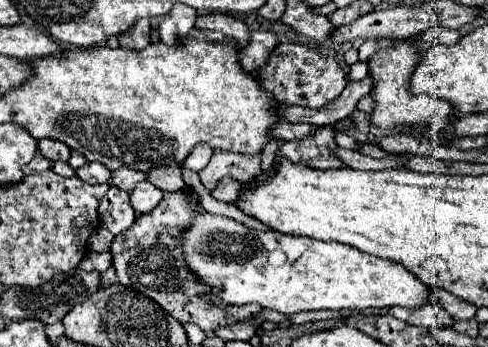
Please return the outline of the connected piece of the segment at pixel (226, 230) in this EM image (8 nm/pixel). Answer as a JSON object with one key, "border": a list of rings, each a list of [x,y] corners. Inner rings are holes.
{"border":[[[202,212],[200,218],[196,218],[196,222],[192,222],[192,226],[188,228],[188,234],[184,234],[184,238],[180,238],[178,244],[184,254],[184,266],[188,266],[188,270],[192,270],[192,276],[198,282],[204,282],[204,286],[208,286],[210,292],[216,298],[220,298],[224,304],[242,306],[242,304],[256,302],[262,308],[270,308],[270,310],[276,310],[282,314],[294,314],[294,312],[304,312],[304,310],[324,310],[324,308],[328,308],[328,310],[364,310],[364,308],[384,308],[384,306],[420,308],[420,306],[428,304],[428,286],[424,282],[420,282],[414,274],[410,274],[404,266],[398,266],[388,260],[380,260],[376,256],[368,256],[368,254],[360,252],[358,248],[352,248],[352,246],[340,244],[340,242],[322,242],[322,240],[314,240],[314,238],[304,238],[304,236],[288,236],[288,234],[280,234],[280,232],[272,232],[272,230],[252,230],[232,218]]]}

